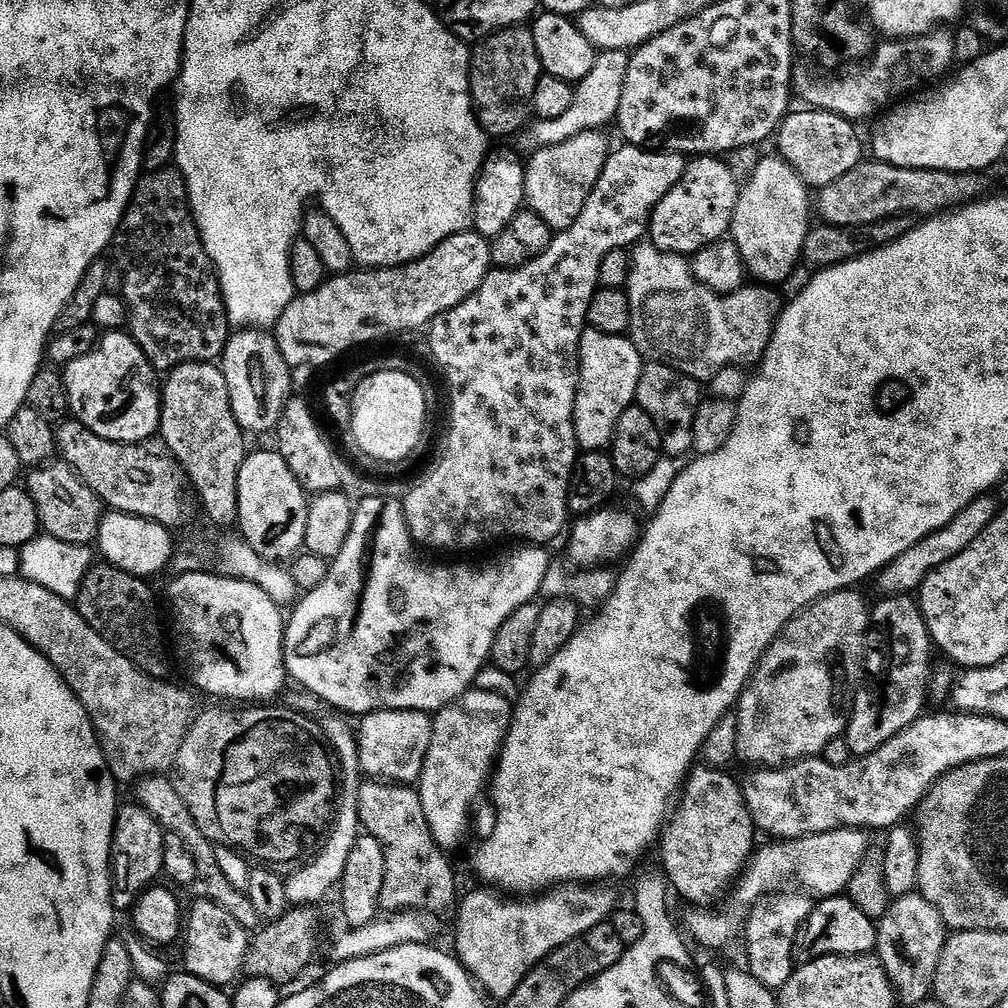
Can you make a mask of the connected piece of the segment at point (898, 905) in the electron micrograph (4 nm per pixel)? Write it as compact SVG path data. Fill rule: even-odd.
M919 894L893 899L888 913L878 921L874 952L892 979L901 1005L920 1006L933 995L932 983L938 970L938 958L942 958L945 939L946 925L942 914Z

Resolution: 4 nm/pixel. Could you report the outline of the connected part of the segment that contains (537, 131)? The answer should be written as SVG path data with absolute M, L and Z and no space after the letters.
M600 52L594 62L594 70L590 70L590 74L586 74L586 78L575 85L574 106L570 106L562 118L537 119L536 125L531 125L532 136L537 140L535 143L541 148L553 148L555 144L566 142L583 132L607 129L607 124L615 121L618 106L622 102L629 59L629 53L626 52Z

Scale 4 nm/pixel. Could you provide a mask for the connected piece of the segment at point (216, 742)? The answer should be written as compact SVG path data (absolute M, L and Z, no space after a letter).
M264 706L245 708L248 708L245 712L208 712L205 716L203 713L193 724L176 759L174 783L178 794L182 794L182 802L186 802L194 822L198 822L198 830L202 830L204 837L216 846L226 843L226 836L220 830L218 816L214 814L214 788L218 788L216 776L220 770L224 770L224 766L218 764L222 764L230 744L244 736L248 730L252 730L260 722L260 718L264 718Z

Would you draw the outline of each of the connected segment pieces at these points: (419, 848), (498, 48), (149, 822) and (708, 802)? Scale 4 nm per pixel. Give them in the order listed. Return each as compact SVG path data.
M364 782L358 794L358 810L363 831L373 836L384 848L386 858L386 878L382 882L380 907L385 913L422 911L441 914L448 907L455 905L456 872L448 861L449 853L440 847L430 830L430 822L426 822L426 810L422 810L422 798L415 787L407 784L391 782Z
M527 27L504 28L475 45L472 52L472 102L480 127L489 137L512 136L524 123L529 123L534 90L541 75L538 50Z
M135 802L121 807L116 814L116 825L112 835L112 863L110 865L114 877L115 891L112 893L112 903L117 909L131 909L141 892L153 887L156 879L161 879L164 863L165 831L160 823L147 812L144 807Z
M693 767L679 793L680 805L677 808L675 805L670 819L662 829L662 839L658 844L660 860L664 863L662 871L668 877L669 885L674 889L675 895L677 892L678 895L685 896L686 899L690 900L688 902L694 906L711 905L712 899L727 886L736 874L738 876L741 873L757 847L758 829L752 823L752 815L744 801L743 787L738 783L738 780L732 776L727 776L726 773L728 772L719 767Z

